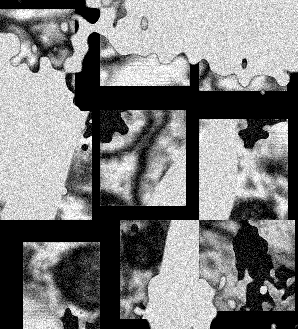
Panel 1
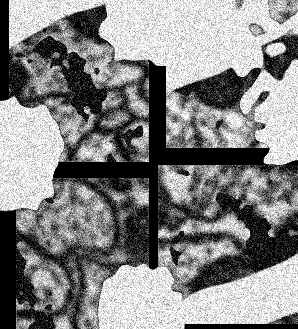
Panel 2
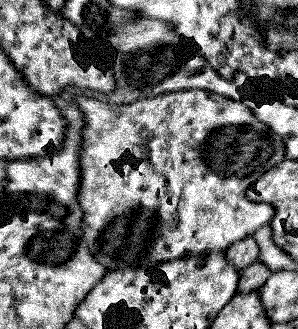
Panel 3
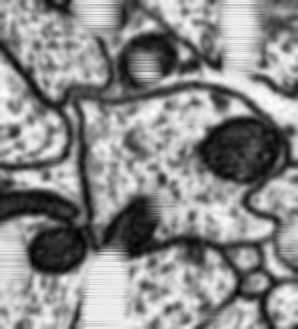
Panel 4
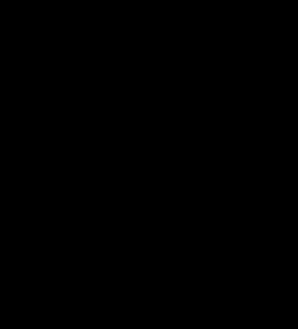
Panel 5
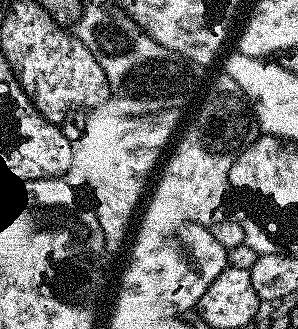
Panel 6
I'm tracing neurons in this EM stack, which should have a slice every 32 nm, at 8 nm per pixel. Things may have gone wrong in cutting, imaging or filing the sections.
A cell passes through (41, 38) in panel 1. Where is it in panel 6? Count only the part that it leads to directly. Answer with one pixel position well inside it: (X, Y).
(229, 235)

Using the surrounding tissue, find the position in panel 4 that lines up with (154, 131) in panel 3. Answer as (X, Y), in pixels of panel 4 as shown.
(149, 132)

